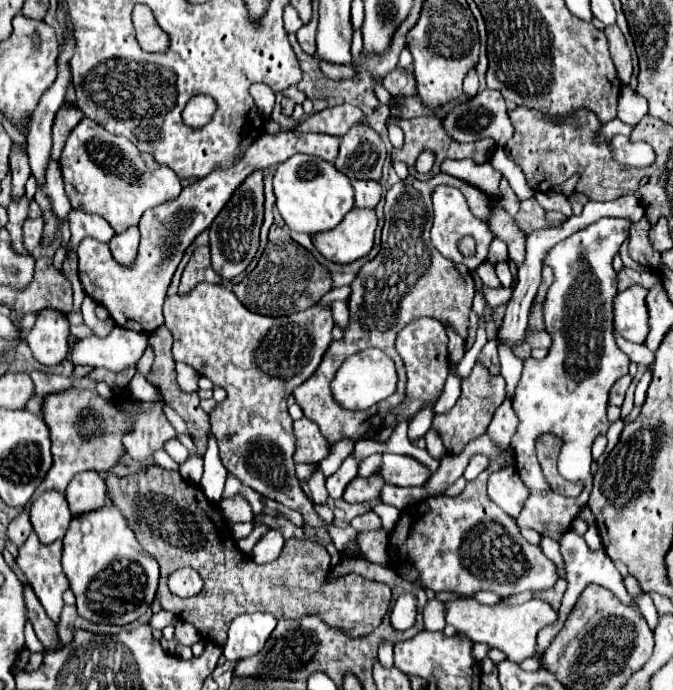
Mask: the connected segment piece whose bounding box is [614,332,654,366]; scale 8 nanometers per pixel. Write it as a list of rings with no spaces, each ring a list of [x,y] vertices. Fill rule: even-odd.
[[[614,332],[614,338],[616,338],[618,348],[620,348],[632,362],[636,362],[636,364],[644,364],[644,366],[652,364],[654,354],[652,354],[644,344],[632,344],[632,342],[624,340],[622,336],[618,336],[618,332]]]

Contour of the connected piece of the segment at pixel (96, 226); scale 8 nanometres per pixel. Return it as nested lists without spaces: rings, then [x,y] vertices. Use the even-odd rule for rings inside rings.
[[[78,208],[74,212],[70,212],[70,230],[72,230],[72,238],[66,246],[66,254],[76,252],[78,244],[84,238],[94,238],[94,240],[102,240],[102,242],[110,242],[114,238],[114,230],[112,226],[102,220],[102,216],[94,216],[94,214],[86,214],[86,212],[78,212]]]

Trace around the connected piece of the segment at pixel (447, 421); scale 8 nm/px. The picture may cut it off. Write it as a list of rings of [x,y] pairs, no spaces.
[[[476,362],[476,366],[472,368],[472,374],[462,382],[462,394],[456,402],[456,406],[448,412],[448,414],[438,414],[434,418],[434,424],[432,428],[438,430],[442,442],[444,442],[444,448],[448,450],[448,454],[460,454],[464,450],[464,446],[476,438],[476,436],[482,436],[492,420],[492,414],[494,410],[506,400],[506,392],[504,392],[504,378],[498,374],[498,376],[492,376],[488,372],[488,368],[484,368],[480,362]]]

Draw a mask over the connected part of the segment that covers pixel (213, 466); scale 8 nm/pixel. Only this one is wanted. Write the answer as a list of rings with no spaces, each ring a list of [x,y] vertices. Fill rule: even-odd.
[[[210,430],[206,454],[204,454],[204,476],[200,480],[200,488],[204,490],[204,494],[212,504],[216,504],[222,498],[224,480],[226,480],[226,468],[220,462],[216,436]]]

